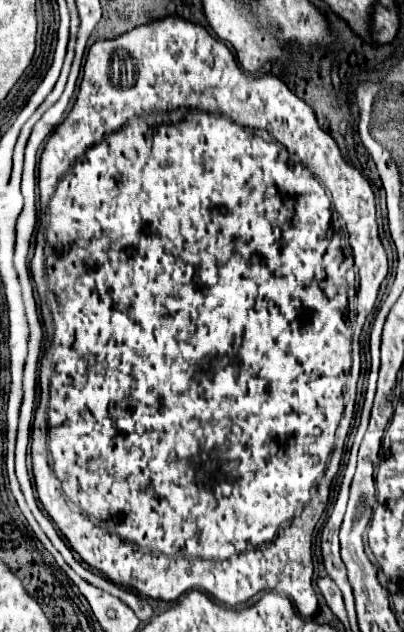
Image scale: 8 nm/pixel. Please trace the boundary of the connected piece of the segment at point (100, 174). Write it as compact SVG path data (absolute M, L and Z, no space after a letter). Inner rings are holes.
M174 16L164 18L164 20L156 20L154 24L138 26L132 32L126 32L126 34L114 38L114 40L98 40L96 44L92 44L90 52L88 52L88 58L86 58L86 64L84 64L84 78L82 78L76 102L74 102L70 114L64 118L64 122L58 124L58 128L50 134L48 142L44 146L42 156L40 156L38 171L40 213L41 215L45 214L46 217L48 216L48 228L46 228L46 235L40 231L36 233L36 248L34 257L30 262L30 271L37 292L48 291L48 296L43 296L46 298L40 296L40 314L44 331L44 353L40 360L39 369L38 385L40 388L40 401L35 410L31 430L31 456L33 475L36 478L37 498L44 510L58 524L60 532L66 536L66 540L70 542L70 546L80 554L80 558L90 568L100 570L104 576L108 576L110 580L114 580L114 584L130 588L130 590L136 590L138 594L142 594L146 598L156 598L156 600L168 600L170 602L170 600L176 600L180 594L184 594L190 588L200 588L200 590L212 594L216 600L220 600L226 606L238 606L238 604L244 604L254 594L258 594L260 590L266 588L266 590L274 590L280 596L288 596L290 600L294 600L296 608L298 608L298 612L302 616L312 616L316 612L316 608L318 608L318 596L316 596L316 592L312 588L312 576L314 576L312 534L314 534L314 528L316 528L318 520L320 520L322 512L324 512L324 508L328 504L330 486L333 478L339 471L345 440L351 430L351 423L355 416L357 382L361 372L361 344L359 337L366 321L366 316L372 313L376 306L380 284L384 282L384 278L388 274L388 258L386 258L384 246L382 246L382 242L378 238L376 202L374 202L374 192L370 188L370 182L354 166L350 166L342 158L338 144L332 140L332 136L328 136L318 126L312 108L304 100L300 100L294 92L290 92L288 86L282 80L278 80L272 74L254 78L252 74L240 70L234 54L228 50L228 46L224 42L216 40L214 36L210 36L206 32L206 28L202 28L200 24L178 20ZM290 154L298 154L298 158L302 160L302 164L330 190L332 202L334 202L338 214L346 222L348 242L350 244L346 244L346 234L344 234L344 230L342 230L342 226L338 222L338 216L336 216L336 212L334 212L334 208L330 204L330 198L328 198L326 190L322 188L322 184L318 184L318 180L314 180L314 176L310 176L310 172L306 172L306 168L302 168L302 164L298 164L298 158L290 156Z

